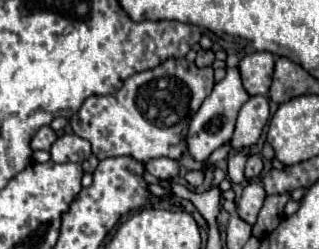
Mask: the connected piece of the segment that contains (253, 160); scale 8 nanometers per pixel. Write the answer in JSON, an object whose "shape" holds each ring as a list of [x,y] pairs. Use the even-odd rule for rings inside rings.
{"shape":[[[248,155],[248,161],[246,161],[246,179],[258,179],[260,173],[262,173],[262,159],[260,155]]]}

